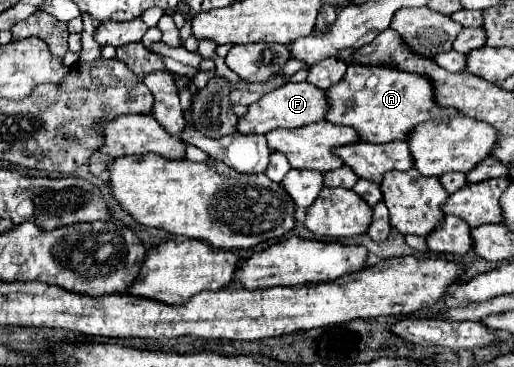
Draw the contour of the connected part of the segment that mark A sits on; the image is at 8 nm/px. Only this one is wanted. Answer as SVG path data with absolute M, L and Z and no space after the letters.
M348 65L344 79L328 87L326 101L326 121L352 127L364 143L390 143L406 139L406 133L418 123L444 115L458 115L456 111L436 105L432 99L432 83L428 83L422 75L396 71L392 67Z

